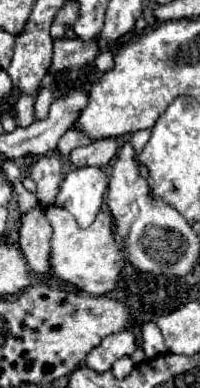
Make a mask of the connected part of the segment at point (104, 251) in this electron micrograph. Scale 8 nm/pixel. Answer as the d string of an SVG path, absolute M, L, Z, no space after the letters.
M48 206L46 216L52 224L52 240L50 240L50 272L68 282L78 286L80 290L86 290L88 294L102 296L110 290L114 290L118 282L118 274L122 270L122 254L118 248L118 242L112 232L112 216L108 212L100 212L94 220L94 224L86 230L78 228L76 220L68 210L58 206Z

